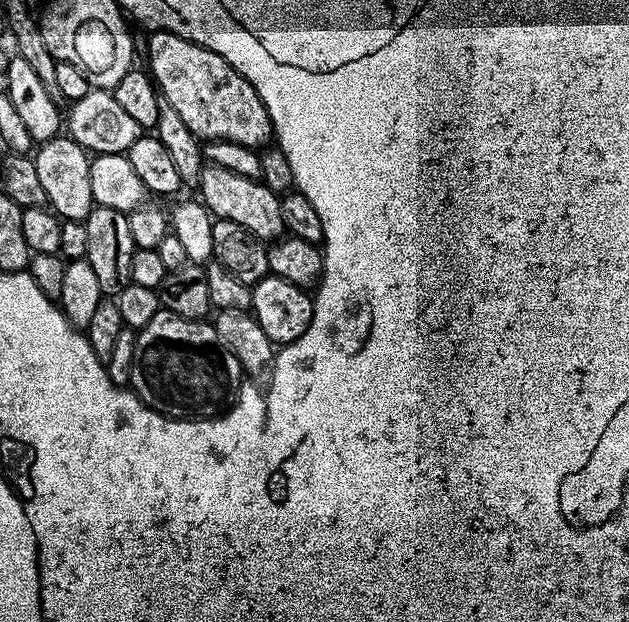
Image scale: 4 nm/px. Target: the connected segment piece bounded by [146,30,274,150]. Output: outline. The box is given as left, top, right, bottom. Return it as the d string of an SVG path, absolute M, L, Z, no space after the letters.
M156 30L151 33L153 36L148 40L148 64L147 71L156 82L156 87L166 102L178 110L182 122L190 126L190 130L201 141L225 140L226 142L238 142L245 144L248 148L260 150L273 139L272 123L268 117L266 106L262 98L258 98L258 90L230 62L226 62L214 50L204 48L200 44L190 42L173 32Z

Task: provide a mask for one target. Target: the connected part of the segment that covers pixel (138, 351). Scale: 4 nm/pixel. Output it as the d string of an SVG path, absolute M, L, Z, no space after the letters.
M161 310L158 314L154 314L154 318L150 318L150 322L146 322L144 328L136 332L132 379L130 381L131 391L135 392L145 406L153 408L156 413L169 420L211 420L212 417L221 415L225 410L232 407L236 397L240 394L242 387L240 376L242 377L242 369L238 358L234 358L234 354L229 350L228 345L222 342L222 338L218 338L215 323L209 322L207 319L191 320L188 317L180 317L176 313Z

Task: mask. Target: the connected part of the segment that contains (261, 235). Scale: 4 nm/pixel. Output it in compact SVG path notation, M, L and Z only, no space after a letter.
M205 165L198 185L199 199L217 220L238 222L250 234L265 242L280 239L286 229L282 222L280 196L270 191L259 179L243 176L220 165Z

